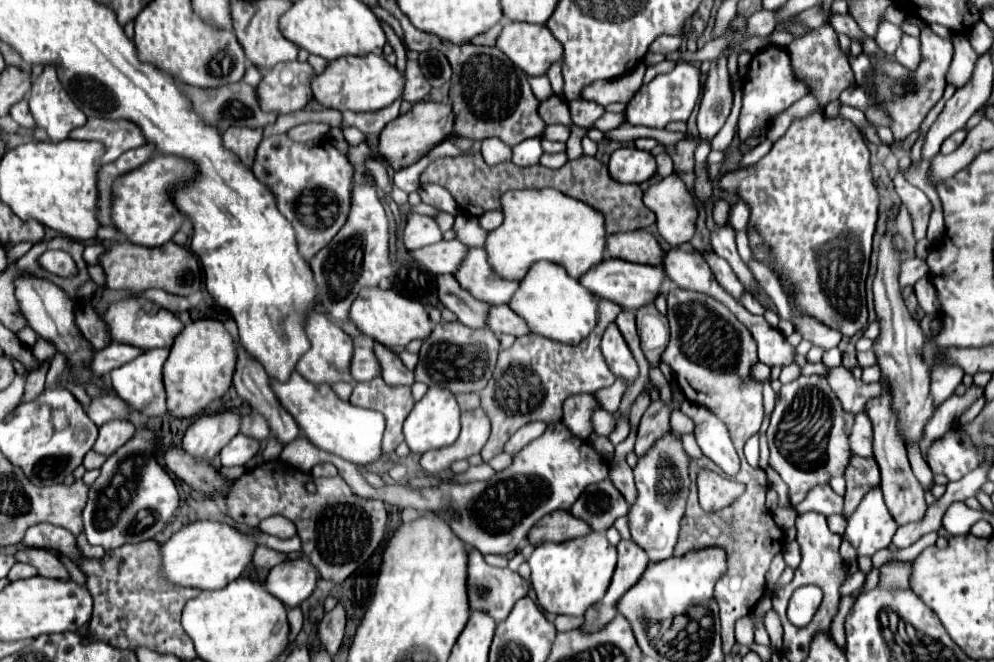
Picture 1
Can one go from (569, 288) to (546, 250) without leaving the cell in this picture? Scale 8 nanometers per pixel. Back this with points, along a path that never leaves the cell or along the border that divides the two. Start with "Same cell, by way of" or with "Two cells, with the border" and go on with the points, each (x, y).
Two cells, with the border (527, 272), (534, 262), (547, 260), (548, 262), (562, 265), (562, 268), (565, 268), (571, 277), (579, 279)

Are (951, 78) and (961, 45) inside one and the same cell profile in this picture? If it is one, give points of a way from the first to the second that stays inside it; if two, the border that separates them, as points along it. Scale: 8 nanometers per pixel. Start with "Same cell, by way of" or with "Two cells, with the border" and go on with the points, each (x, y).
Same cell, by way of (960, 62)

